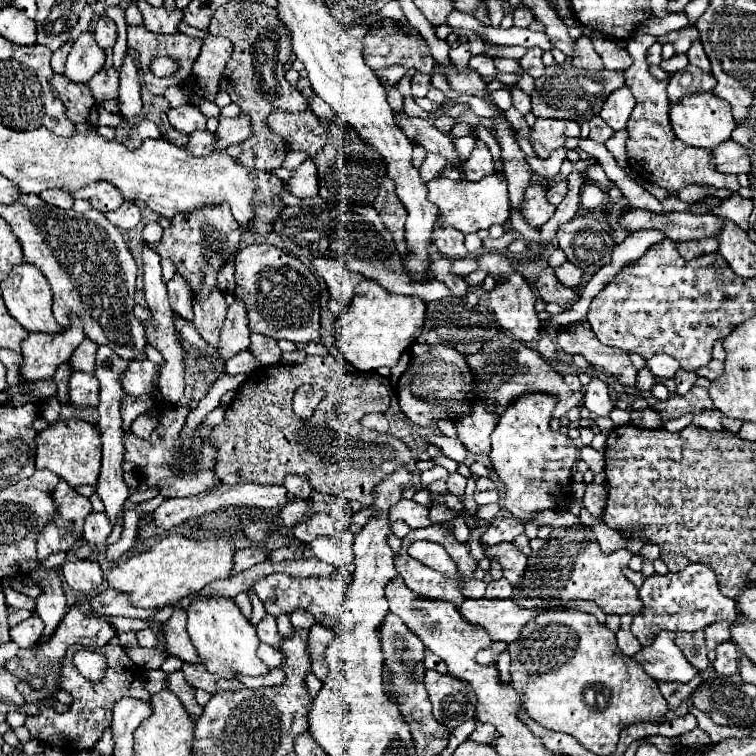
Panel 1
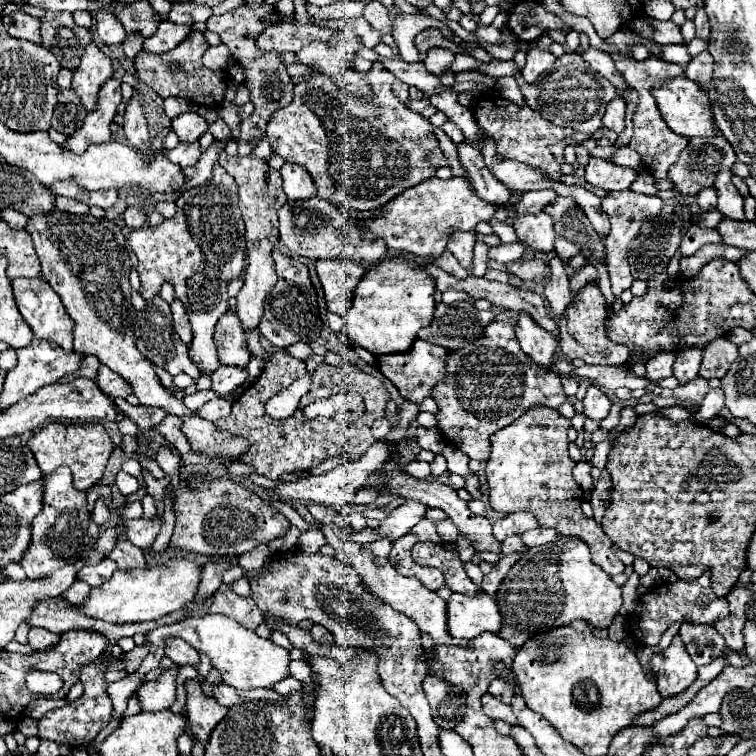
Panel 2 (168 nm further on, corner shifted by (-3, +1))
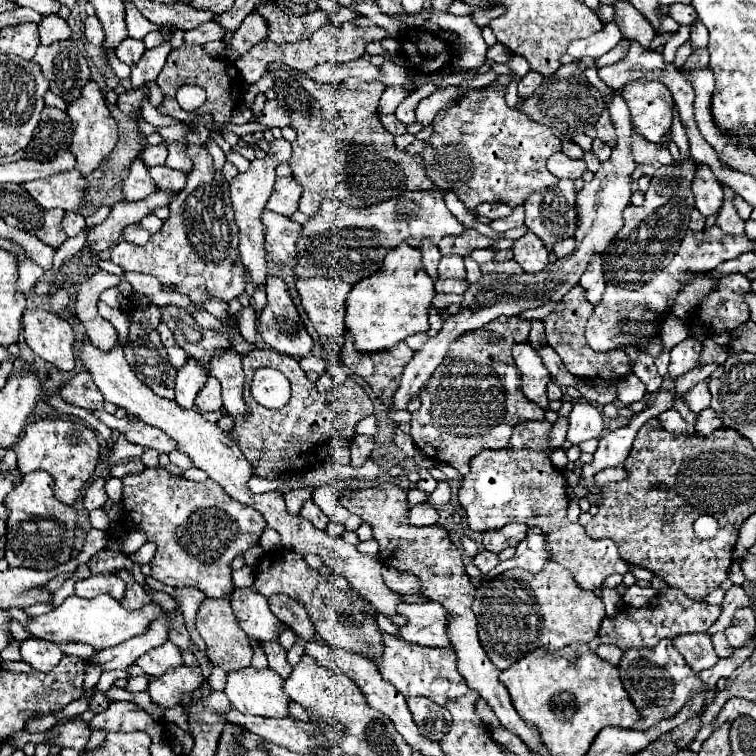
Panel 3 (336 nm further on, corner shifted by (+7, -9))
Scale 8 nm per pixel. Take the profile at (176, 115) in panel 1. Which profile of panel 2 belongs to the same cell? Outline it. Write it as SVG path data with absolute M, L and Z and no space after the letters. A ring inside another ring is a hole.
M186 112L172 120L172 128L180 142L198 142L198 138L208 130L208 122L200 114Z

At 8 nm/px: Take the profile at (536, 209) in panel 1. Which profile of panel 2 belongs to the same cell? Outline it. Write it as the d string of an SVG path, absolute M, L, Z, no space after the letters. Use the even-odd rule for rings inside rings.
M526 214L516 218L514 230L518 234L518 240L538 252L552 252L554 250L554 228L552 218L548 214Z

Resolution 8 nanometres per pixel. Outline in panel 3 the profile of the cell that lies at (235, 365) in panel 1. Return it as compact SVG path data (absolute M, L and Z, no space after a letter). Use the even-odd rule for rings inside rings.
M214 376L208 378L206 386L196 396L196 406L200 410L220 410L222 408L222 396L220 396L220 384Z

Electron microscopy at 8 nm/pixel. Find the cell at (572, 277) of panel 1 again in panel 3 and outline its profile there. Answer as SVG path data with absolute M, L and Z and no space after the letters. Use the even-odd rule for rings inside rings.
M566 238L566 240L562 240L562 242L558 242L558 244L554 246L554 254L556 254L558 258L564 258L564 256L572 254L572 252L574 252L574 248L576 248L574 238Z

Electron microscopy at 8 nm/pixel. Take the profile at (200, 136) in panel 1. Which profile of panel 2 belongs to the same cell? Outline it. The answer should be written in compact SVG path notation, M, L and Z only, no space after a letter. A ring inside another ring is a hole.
M180 142L176 148L172 148L172 150L166 152L168 160L170 160L172 164L178 164L180 168L194 166L194 164L198 162L200 154L202 154L202 150L200 150L198 142L194 142L194 144L184 144L184 142Z

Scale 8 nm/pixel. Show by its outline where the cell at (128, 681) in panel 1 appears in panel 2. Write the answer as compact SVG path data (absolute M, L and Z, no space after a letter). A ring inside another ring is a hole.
M112 656L100 664L102 658L96 658L92 660L92 664L84 666L84 670L80 672L80 682L84 684L84 694L74 700L72 704L68 704L66 708L58 708L58 710L52 710L52 712L46 712L38 724L38 736L42 740L52 740L52 742L58 742L58 744L68 744L70 748L82 748L86 744L90 744L98 732L108 724L110 720L110 714L112 714L112 702L106 694L106 686L108 682L104 680L104 672L108 670L108 666L114 664Z

